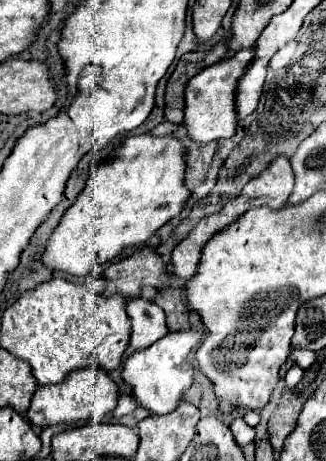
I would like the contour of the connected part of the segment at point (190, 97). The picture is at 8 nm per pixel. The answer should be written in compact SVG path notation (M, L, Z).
M255 47L253 49L241 49L239 53L235 53L227 59L221 59L215 65L203 69L199 75L195 75L189 81L189 85L185 89L183 125L185 125L191 141L205 145L209 141L229 139L235 135L235 125L237 125L235 87L237 87L237 79L243 75L243 71L245 71L245 67L253 55L255 55Z

